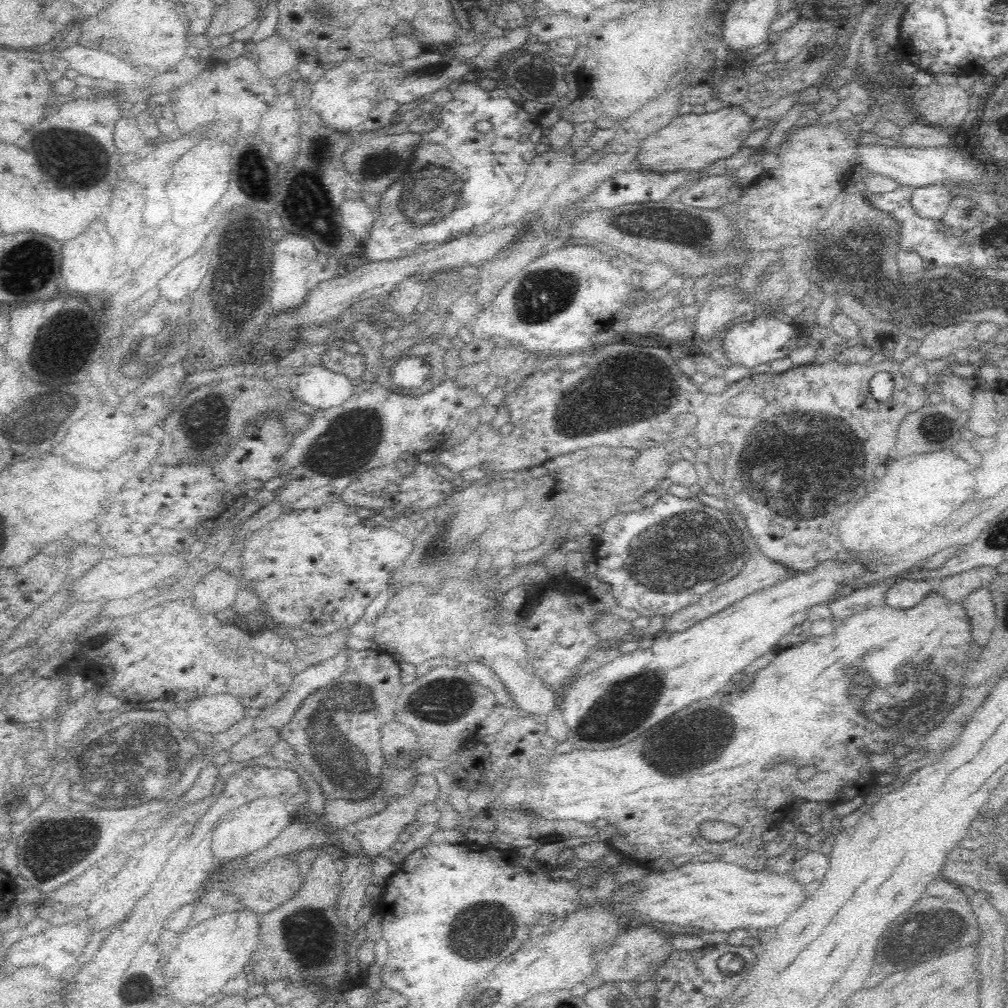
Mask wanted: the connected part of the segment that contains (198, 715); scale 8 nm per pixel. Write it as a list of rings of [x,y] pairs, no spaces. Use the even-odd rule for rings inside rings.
[[[230,694],[201,695],[186,706],[188,730],[195,734],[226,732],[230,726],[246,718],[247,707]]]

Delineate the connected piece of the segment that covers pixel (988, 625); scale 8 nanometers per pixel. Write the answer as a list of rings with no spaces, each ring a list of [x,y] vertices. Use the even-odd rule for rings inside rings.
[[[978,587],[972,590],[962,606],[966,608],[966,614],[972,624],[972,638],[980,646],[984,646],[996,626],[996,612],[994,612],[994,600],[990,589]]]

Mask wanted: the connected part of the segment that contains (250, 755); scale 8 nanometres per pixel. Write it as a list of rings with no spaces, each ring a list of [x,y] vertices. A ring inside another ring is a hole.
[[[266,728],[255,731],[237,741],[230,750],[232,762],[241,763],[260,756],[270,757],[271,748],[282,740],[281,730]]]

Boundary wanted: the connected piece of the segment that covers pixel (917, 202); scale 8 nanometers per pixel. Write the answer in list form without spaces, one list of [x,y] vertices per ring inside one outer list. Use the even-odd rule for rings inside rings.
[[[930,184],[924,188],[914,189],[911,205],[915,213],[924,218],[941,220],[950,206],[954,193],[946,184]]]

